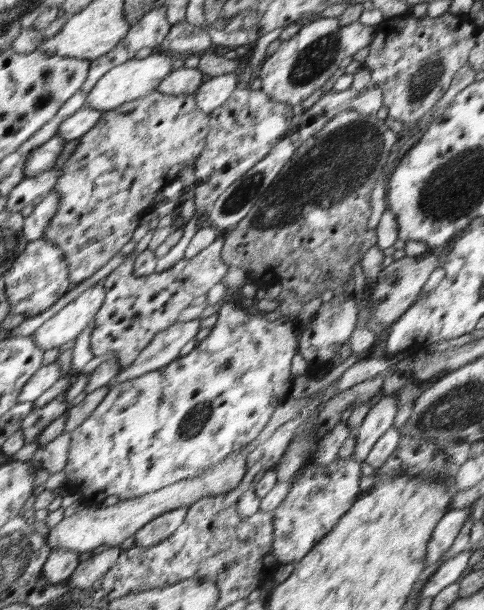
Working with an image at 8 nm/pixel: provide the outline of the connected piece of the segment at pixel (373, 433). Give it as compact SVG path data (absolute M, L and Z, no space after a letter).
M383 396L373 407L368 410L361 426L356 430L355 449L350 456L357 461L365 461L369 450L379 437L393 424L393 418L398 410L397 396Z

